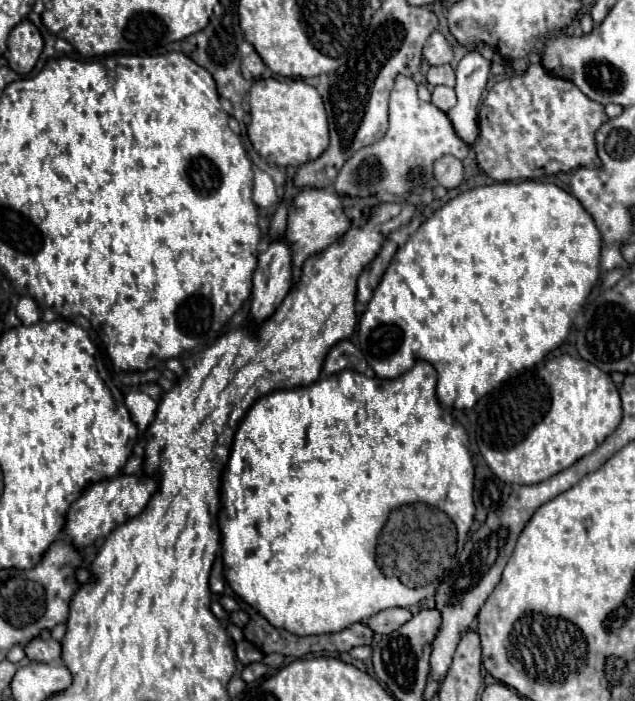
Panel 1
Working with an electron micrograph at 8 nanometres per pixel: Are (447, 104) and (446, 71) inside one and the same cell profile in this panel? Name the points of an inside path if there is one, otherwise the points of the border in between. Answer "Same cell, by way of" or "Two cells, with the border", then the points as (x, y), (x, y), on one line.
Two cells, with the border (431, 88), (442, 85), (448, 86), (449, 88), (454, 88)

